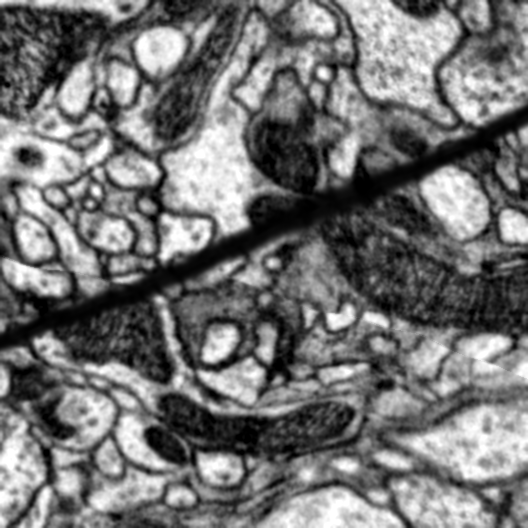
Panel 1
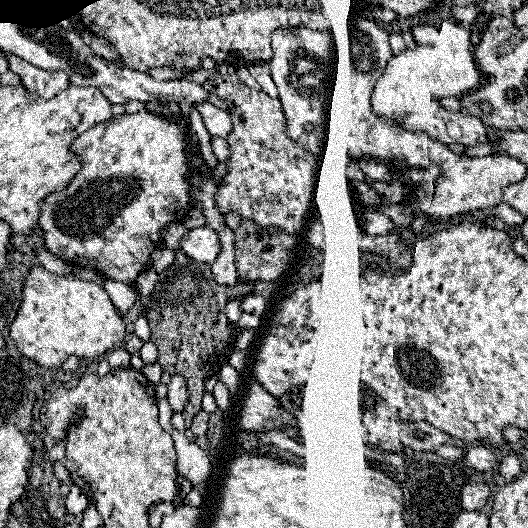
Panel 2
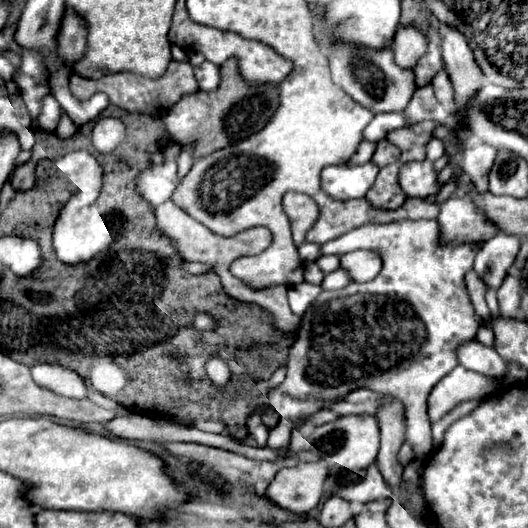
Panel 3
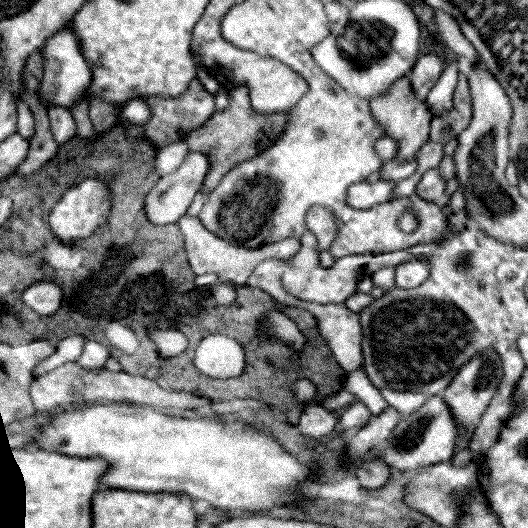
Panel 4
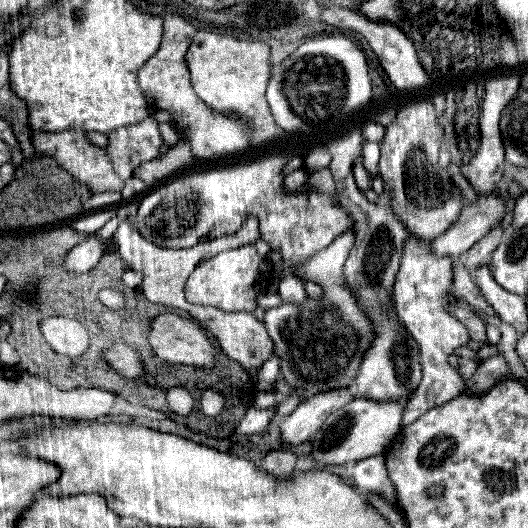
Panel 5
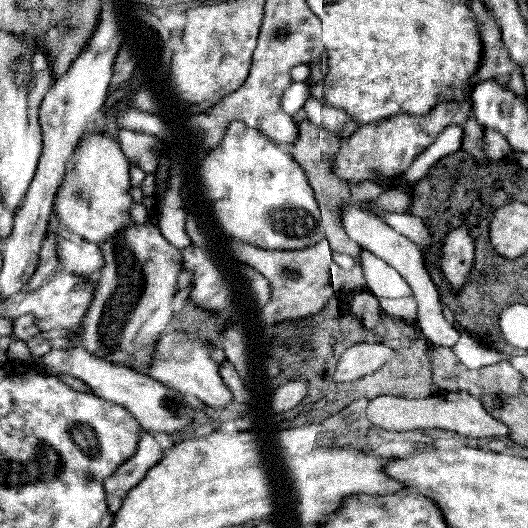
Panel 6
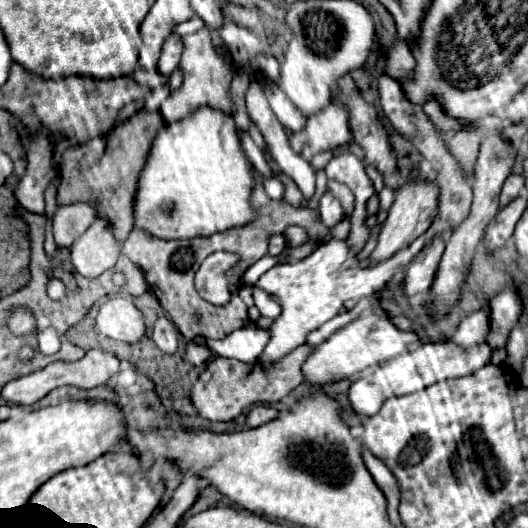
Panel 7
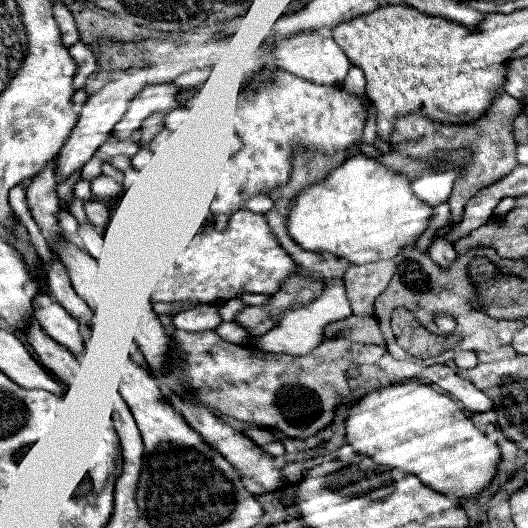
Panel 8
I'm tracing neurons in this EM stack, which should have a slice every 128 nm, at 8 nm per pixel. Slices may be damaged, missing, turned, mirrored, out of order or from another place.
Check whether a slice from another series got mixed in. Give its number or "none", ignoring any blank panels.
2

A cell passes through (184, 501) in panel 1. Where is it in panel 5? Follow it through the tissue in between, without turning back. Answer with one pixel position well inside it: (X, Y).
(281, 464)

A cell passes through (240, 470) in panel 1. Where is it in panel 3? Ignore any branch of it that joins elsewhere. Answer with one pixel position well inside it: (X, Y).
(299, 488)

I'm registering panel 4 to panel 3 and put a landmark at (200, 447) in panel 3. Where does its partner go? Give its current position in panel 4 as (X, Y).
(240, 428)

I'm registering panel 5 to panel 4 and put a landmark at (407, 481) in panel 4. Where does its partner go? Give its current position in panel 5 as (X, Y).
(319, 491)

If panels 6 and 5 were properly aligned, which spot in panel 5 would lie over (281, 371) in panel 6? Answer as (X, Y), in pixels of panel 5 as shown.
(176, 378)

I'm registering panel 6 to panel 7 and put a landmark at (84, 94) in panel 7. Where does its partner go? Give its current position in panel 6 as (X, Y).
(394, 138)

